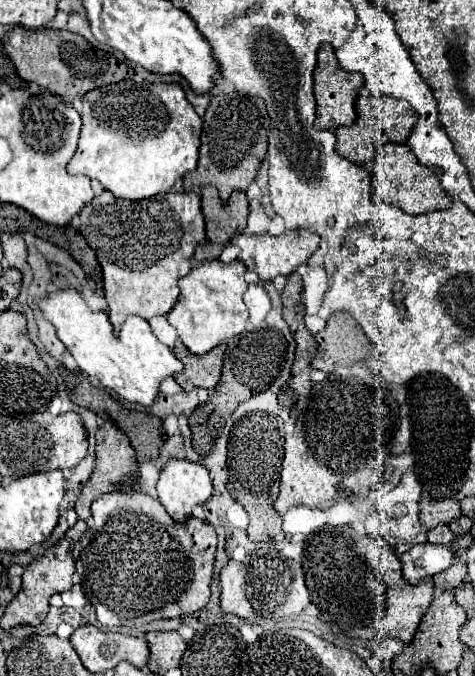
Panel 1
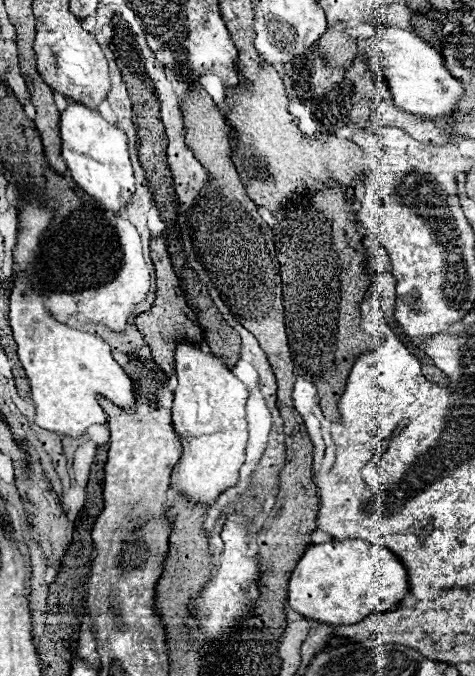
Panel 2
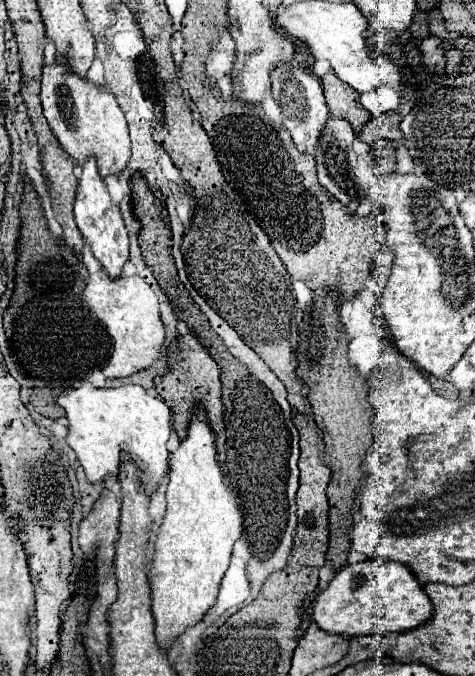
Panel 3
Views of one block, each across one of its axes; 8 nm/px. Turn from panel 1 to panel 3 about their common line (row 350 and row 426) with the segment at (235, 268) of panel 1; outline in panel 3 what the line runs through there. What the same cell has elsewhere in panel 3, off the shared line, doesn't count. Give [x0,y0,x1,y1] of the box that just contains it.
[152,412,242,654]

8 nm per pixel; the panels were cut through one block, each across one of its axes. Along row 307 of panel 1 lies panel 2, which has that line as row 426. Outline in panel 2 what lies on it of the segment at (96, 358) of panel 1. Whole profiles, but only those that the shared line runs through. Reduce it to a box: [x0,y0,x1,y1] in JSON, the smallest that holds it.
[10,186,134,438]

